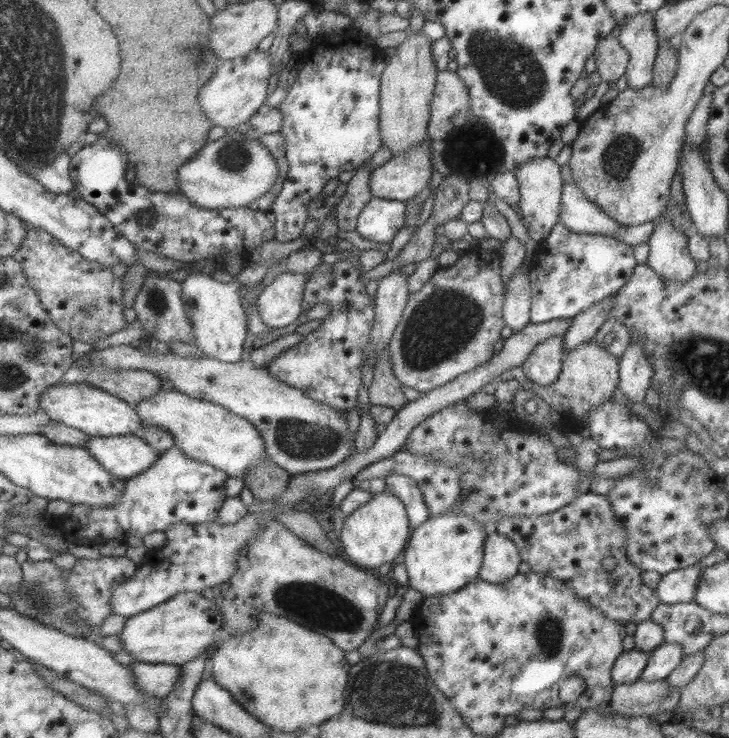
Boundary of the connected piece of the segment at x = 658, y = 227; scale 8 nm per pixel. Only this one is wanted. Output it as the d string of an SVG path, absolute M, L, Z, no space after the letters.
M655 217L648 244L647 266L663 280L685 282L695 272L695 261L687 252L688 236L669 217Z

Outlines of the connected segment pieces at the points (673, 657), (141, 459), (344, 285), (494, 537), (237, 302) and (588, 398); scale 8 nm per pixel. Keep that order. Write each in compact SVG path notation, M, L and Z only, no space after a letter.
M661 643L649 652L638 680L643 682L664 680L682 658L682 650L678 644Z
M134 434L89 437L83 448L91 453L95 461L111 476L121 479L138 475L153 466L153 462L159 458L157 451L153 451L141 437Z
M349 259L333 263L330 271L306 273L301 295L302 310L315 306L316 302L329 304L329 314L321 320L319 328L305 334L303 340L283 350L267 367L268 373L285 385L302 391L311 401L323 403L333 410L345 410L358 406L357 391L361 388L363 354L371 358L371 327L374 320L374 302L361 283L363 268L355 268Z
M491 532L484 538L482 549L477 578L499 584L518 573L520 556L517 547L507 537Z
M192 273L180 283L180 299L189 318L193 346L196 346L203 356L227 363L241 360L242 345L249 332L242 300L239 298L240 285L237 278L218 282L213 279L212 273Z
M593 341L584 343L564 355L558 378L554 384L545 388L549 393L549 398L545 400L545 403L547 402L560 416L569 414L575 420L579 420L575 424L581 429L588 412L610 400L613 391L618 388L618 368L619 360L607 355L603 347L595 345Z

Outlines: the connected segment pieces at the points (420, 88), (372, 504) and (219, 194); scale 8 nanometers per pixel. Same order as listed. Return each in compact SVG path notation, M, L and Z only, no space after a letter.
M408 29L408 36L396 46L380 76L378 135L391 156L410 150L428 138L430 106L438 70L431 56L431 41L419 30Z
M382 492L372 494L367 502L345 517L338 539L344 559L359 569L375 572L375 568L385 562L391 563L405 548L409 534L411 532L403 503L394 494Z
M243 131L230 132L203 145L193 158L176 170L178 192L195 206L207 210L246 206L263 194L276 179L276 164L256 139L245 139Z

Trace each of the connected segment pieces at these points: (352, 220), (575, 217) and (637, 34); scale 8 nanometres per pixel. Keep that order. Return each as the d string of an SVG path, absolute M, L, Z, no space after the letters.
M361 165L355 169L350 181L345 185L344 193L336 204L336 225L341 231L356 228L356 218L371 196L369 177L373 168Z
M563 183L558 208L558 222L575 234L600 234L613 236L625 225L615 222L593 202L584 197L575 183Z
M640 12L621 24L616 33L620 45L628 52L624 72L627 89L641 90L652 84L652 66L658 37L651 12Z

